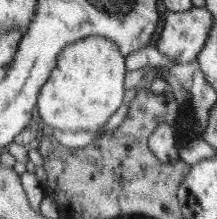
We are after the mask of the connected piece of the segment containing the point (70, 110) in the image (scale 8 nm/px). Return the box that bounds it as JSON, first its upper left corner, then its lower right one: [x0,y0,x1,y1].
[37,36,125,132]

